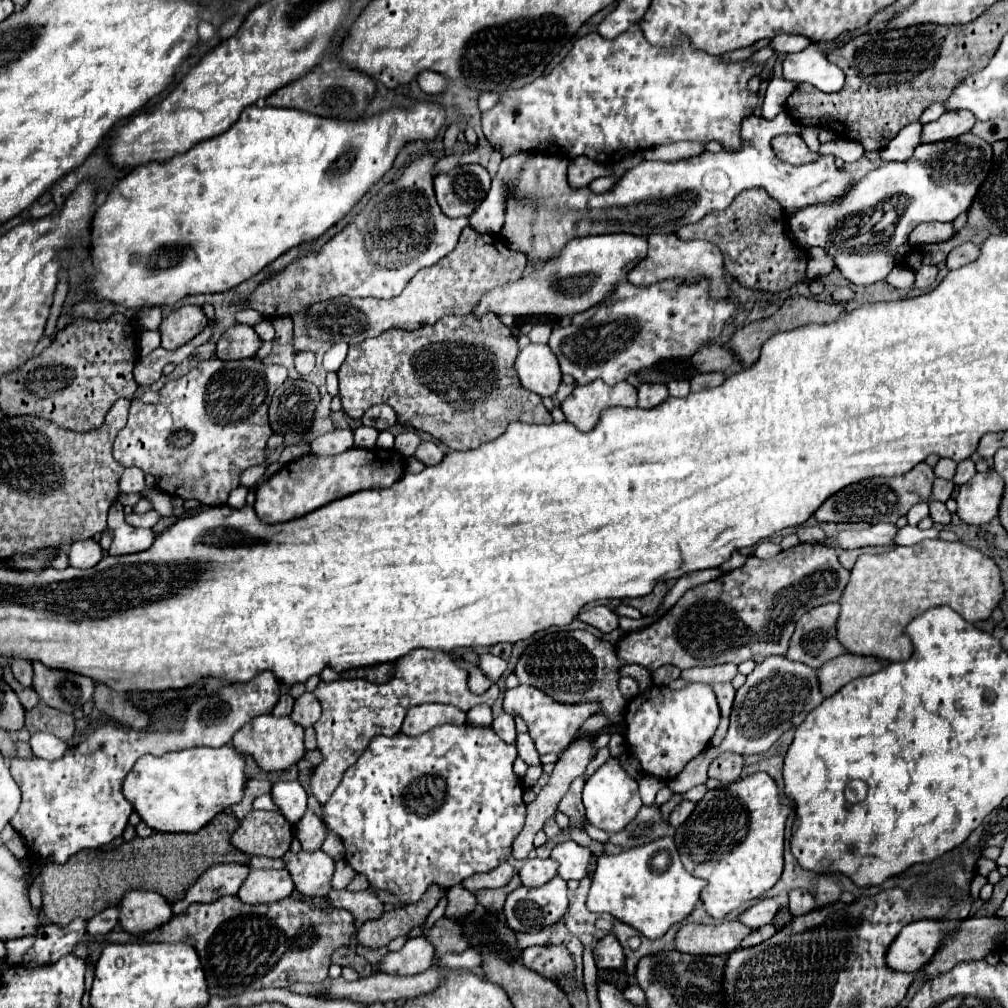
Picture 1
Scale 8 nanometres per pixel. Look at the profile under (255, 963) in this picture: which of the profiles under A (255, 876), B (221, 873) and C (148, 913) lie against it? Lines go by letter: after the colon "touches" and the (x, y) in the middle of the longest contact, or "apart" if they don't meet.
A: touches (261, 903)
B: touches (205, 902)
C: touches (159, 927)

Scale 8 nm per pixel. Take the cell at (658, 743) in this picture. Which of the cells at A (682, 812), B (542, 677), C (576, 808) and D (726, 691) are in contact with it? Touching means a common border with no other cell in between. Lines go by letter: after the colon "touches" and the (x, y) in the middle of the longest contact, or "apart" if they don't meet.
A: apart
B: touches (625, 711)
C: apart
D: touches (716, 699)

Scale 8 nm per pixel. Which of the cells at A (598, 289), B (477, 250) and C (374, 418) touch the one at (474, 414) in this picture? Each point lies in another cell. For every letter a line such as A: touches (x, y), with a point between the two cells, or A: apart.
A: touches (485, 313)
B: touches (413, 329)
C: touches (379, 403)

